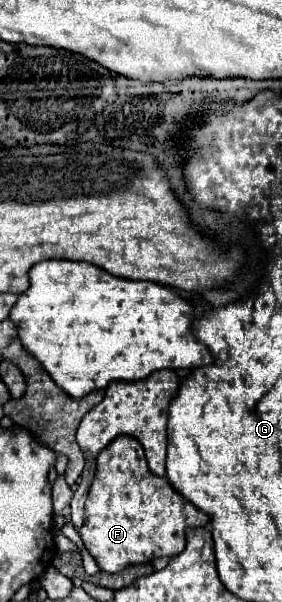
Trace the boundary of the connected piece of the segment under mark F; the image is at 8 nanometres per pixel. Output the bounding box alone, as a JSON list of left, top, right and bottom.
[79,435,209,573]

